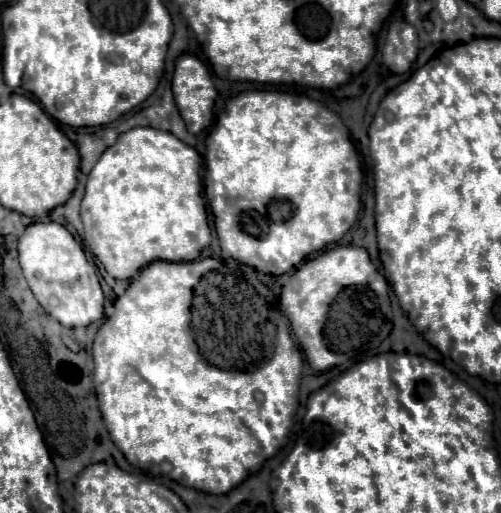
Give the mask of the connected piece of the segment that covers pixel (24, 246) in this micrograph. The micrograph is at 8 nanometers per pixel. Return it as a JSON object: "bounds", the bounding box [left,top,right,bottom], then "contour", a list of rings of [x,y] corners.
{"bounds":[18,222,104,328],"contour":[[[32,222],[26,226],[24,234],[18,240],[20,252],[20,268],[22,274],[40,302],[40,306],[54,316],[62,326],[76,328],[88,326],[102,318],[104,294],[98,282],[96,266],[92,266],[74,240],[74,236],[56,222]]]}

